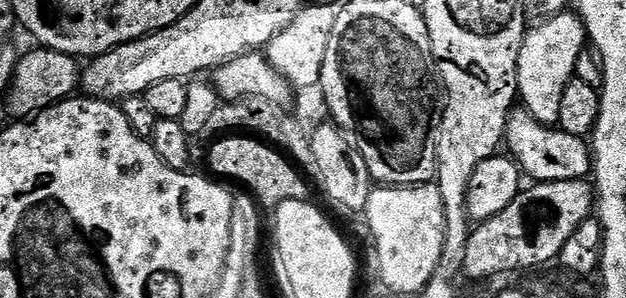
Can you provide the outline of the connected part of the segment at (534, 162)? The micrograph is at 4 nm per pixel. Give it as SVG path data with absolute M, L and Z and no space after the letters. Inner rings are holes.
M522 106L512 108L507 115L505 148L511 159L518 164L520 173L524 177L532 176L530 179L540 184L586 180L593 172L593 156L584 137L537 122Z

